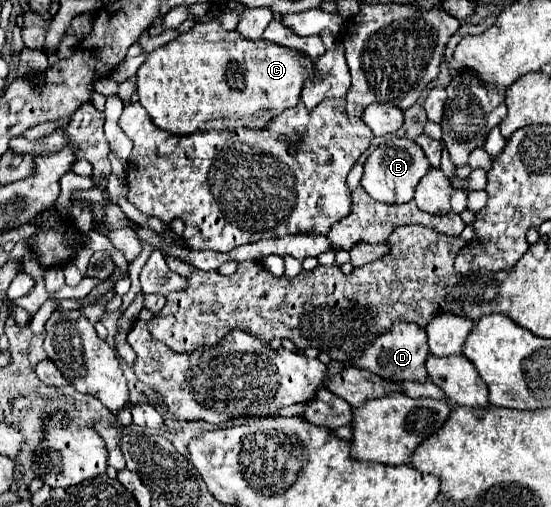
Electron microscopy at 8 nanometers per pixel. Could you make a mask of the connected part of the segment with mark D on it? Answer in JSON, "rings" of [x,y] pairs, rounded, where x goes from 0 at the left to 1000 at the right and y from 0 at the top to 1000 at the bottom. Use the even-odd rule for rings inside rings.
{"rings":[[[719,633],[708,653],[690,657],[690,665],[682,665],[675,677],[668,677],[668,684],[657,692],[657,700],[628,720],[642,720],[664,732],[682,736],[686,744],[701,748],[701,751],[759,751],[770,755],[777,748],[773,740],[773,704],[780,700],[777,677],[773,677],[773,653],[755,641],[755,637],[737,637],[737,633]]]}

